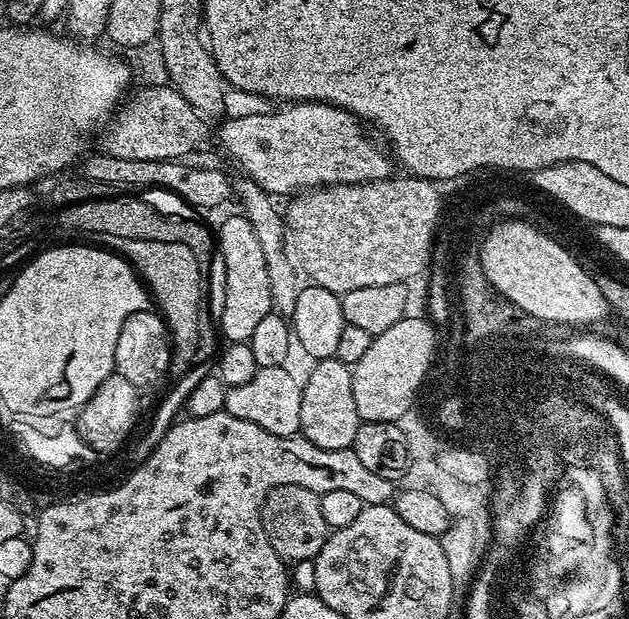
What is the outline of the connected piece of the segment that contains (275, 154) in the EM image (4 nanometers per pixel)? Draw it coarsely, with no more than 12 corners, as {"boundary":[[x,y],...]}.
{"boundary":[[326,101],[244,113],[221,147],[268,193],[361,185],[393,158]]}

